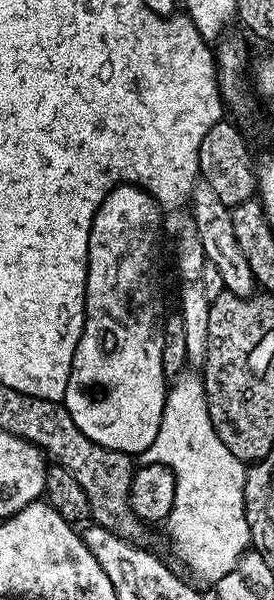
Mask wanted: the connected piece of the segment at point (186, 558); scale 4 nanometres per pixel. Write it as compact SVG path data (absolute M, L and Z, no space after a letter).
M184 368L170 379L167 388L167 399L163 405L161 428L157 428L157 436L153 444L145 448L145 452L137 456L138 463L161 464L168 466L175 477L175 495L169 516L165 519L165 527L171 533L183 562L207 584L213 584L225 576L237 564L237 560L251 546L251 533L245 512L245 480L247 466L225 444L221 444L221 436L211 423L207 397L203 387L203 379L194 369Z

